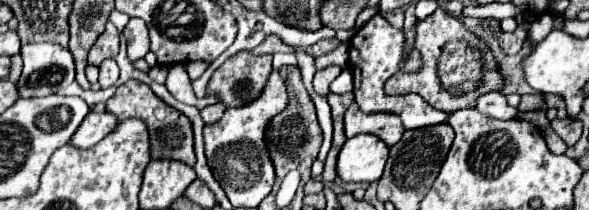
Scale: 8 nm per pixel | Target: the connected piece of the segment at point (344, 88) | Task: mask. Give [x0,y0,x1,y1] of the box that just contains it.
[330,67,352,93]

